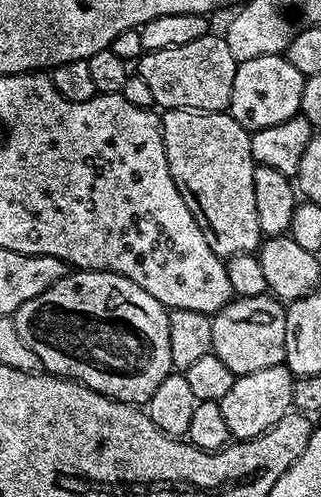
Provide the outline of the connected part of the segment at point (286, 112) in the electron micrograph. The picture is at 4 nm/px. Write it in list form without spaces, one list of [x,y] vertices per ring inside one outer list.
[[[284,54],[255,56],[255,60],[238,62],[227,113],[250,132],[271,128],[271,124],[283,124],[283,120],[291,120],[291,116],[301,112],[305,80],[305,75],[286,60]]]

